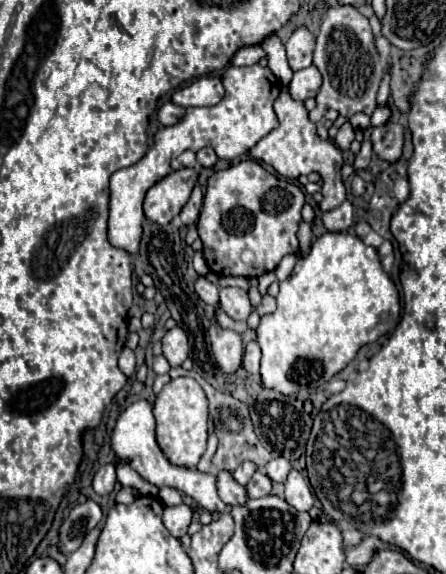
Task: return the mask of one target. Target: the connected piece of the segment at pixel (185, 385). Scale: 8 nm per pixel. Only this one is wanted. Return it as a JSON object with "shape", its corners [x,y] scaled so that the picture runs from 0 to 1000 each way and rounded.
{"shape":[[[395,657],[368,671],[345,702],[350,765],[368,793],[404,814],[439,814],[462,786],[466,765],[466,699],[453,674],[430,657]]]}

